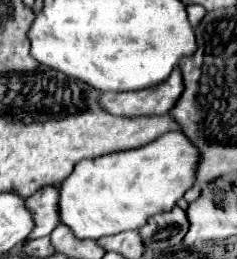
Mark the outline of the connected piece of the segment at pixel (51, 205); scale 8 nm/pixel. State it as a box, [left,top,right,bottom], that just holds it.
[27,185,61,239]

